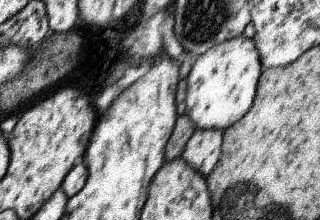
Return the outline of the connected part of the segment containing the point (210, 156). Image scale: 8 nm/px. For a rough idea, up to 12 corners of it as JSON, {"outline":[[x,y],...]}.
{"outline":[[195,129],[181,154],[206,178],[220,160],[222,129]]}

